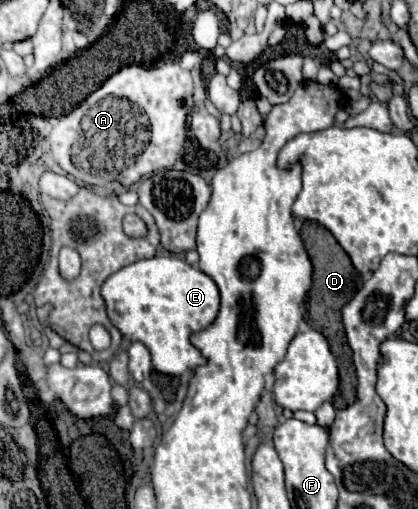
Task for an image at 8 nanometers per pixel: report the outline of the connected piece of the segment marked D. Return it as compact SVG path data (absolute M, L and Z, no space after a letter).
M304 222L300 230L304 248L312 260L314 266L314 276L312 276L312 290L310 290L310 300L308 300L308 316L310 316L310 326L318 332L322 332L330 344L332 354L336 356L338 362L338 372L340 372L340 396L352 404L356 400L356 370L352 364L352 350L348 348L346 336L344 336L344 326L342 326L342 308L352 300L352 296L360 288L360 274L352 266L348 254L340 248L340 244L334 240L334 236L318 226L316 222Z

